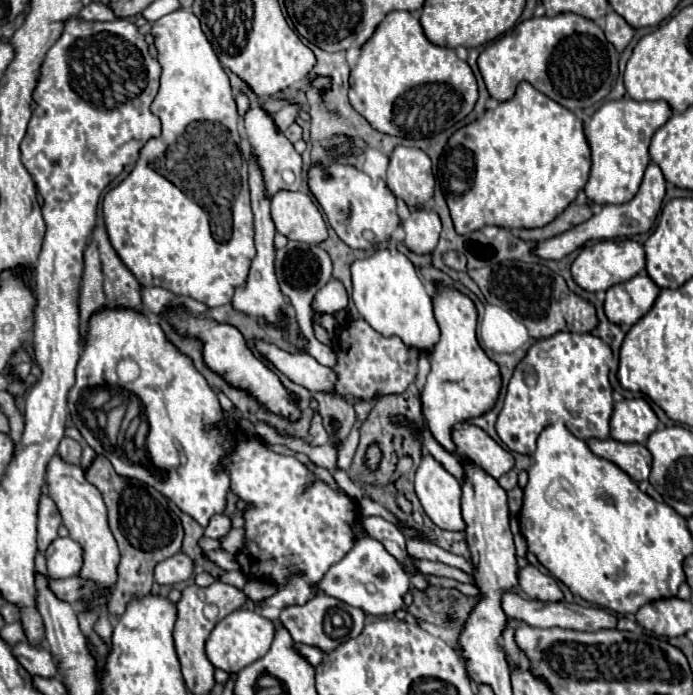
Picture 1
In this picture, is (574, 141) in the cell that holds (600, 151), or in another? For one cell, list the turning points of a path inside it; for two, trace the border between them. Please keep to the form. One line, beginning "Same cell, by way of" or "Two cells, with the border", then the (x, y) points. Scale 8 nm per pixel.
Two cells, with the border (582, 193), (589, 179), (592, 166), (591, 149), (584, 133), (584, 122)

